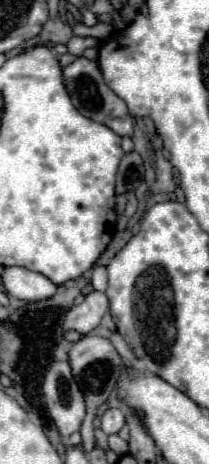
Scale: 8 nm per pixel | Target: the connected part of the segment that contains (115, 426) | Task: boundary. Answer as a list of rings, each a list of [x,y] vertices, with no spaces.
[[[108,408],[104,414],[102,414],[102,430],[106,434],[116,434],[122,426],[126,424],[126,416],[122,410],[118,408]]]

